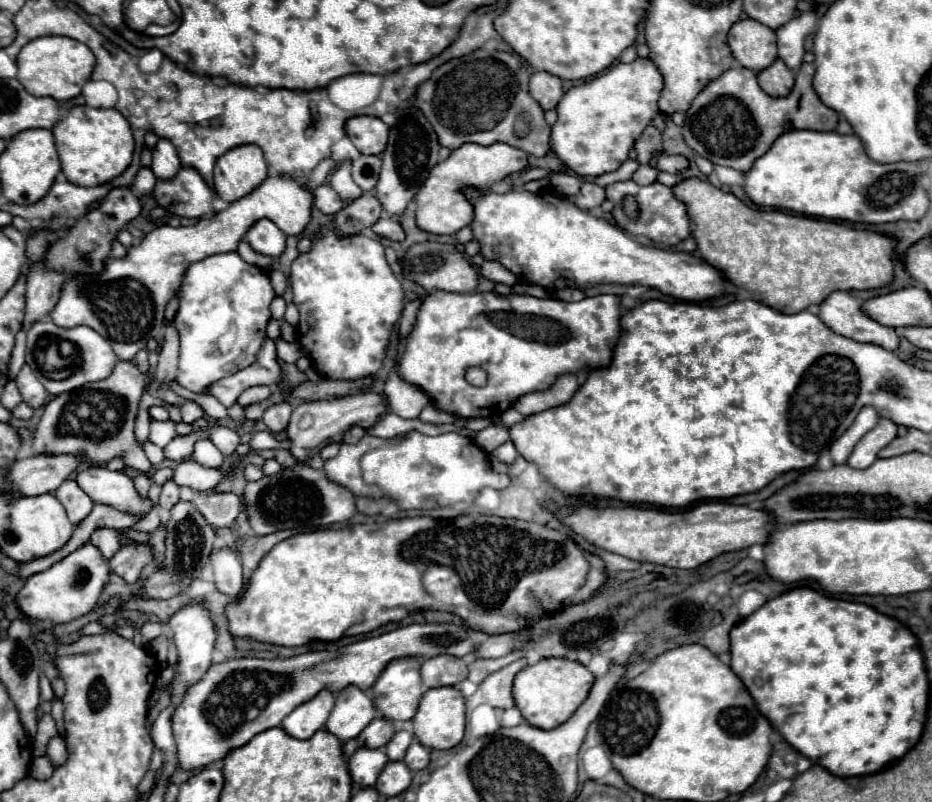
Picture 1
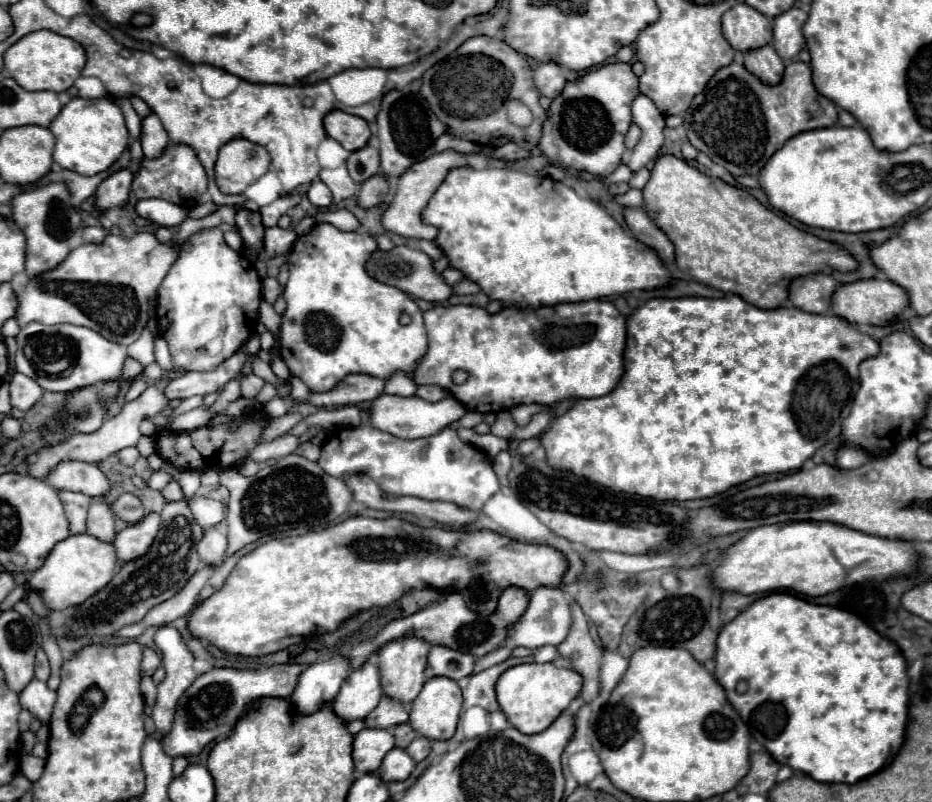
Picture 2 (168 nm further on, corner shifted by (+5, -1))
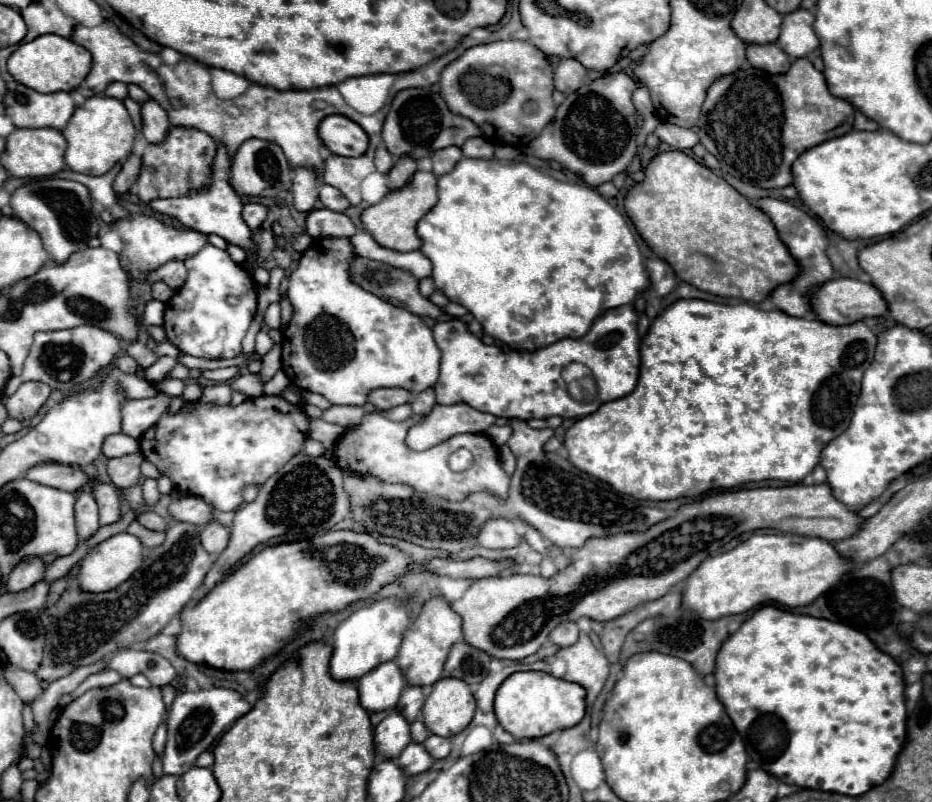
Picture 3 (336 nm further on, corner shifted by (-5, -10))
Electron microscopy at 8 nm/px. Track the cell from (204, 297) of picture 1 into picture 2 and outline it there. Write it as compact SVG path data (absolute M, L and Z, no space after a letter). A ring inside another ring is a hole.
M205 228L205 230L199 230L195 232L193 236L189 236L183 244L181 244L181 250L179 250L179 256L177 260L173 262L169 274L165 276L165 280L161 282L159 290L157 290L157 330L159 330L159 336L167 340L169 348L171 348L171 356L173 356L173 368L175 370L181 370L181 372L191 372L191 370L213 370L217 368L225 358L233 356L249 338L251 334L255 332L255 326L257 326L257 310L259 310L259 300L261 300L261 278L253 266L253 262L249 258L245 258L243 254L231 250L225 240L223 240L223 232L221 228Z

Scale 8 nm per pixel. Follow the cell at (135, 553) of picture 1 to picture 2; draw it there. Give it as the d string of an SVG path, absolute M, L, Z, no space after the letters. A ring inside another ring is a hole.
M147 514L141 522L125 526L113 540L117 546L117 556L119 556L119 566L129 562L129 558L139 558L149 550L157 530L159 530L161 516L159 514Z

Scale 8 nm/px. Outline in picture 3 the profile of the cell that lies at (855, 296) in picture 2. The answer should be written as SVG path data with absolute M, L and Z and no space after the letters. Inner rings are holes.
M839 277L839 279L825 283L821 289L815 291L811 303L813 303L813 313L817 315L817 319L829 325L851 325L867 317L887 317L889 315L889 307L887 307L887 301L883 299L883 293L873 283L863 283L851 277Z

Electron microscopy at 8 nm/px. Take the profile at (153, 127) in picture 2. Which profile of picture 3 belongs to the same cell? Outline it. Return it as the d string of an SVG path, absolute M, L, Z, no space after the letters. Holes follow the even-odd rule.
M147 101L141 105L143 115L143 137L149 143L163 143L167 139L167 127L171 127L167 113L155 101Z

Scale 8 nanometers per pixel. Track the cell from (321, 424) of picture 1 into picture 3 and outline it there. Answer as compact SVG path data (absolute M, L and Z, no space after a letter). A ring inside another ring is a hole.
M467 403L435 405L429 415L407 431L407 445L415 451L435 447L453 435L485 433L495 423L495 417L481 413Z

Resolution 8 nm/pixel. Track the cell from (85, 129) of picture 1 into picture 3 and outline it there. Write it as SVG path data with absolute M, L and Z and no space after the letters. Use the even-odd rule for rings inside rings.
M93 95L85 99L85 103L75 109L73 117L69 119L67 127L61 133L67 139L65 151L67 167L73 171L83 171L85 175L107 173L115 163L131 155L135 139L135 127L125 105L119 99L111 99L105 95Z

